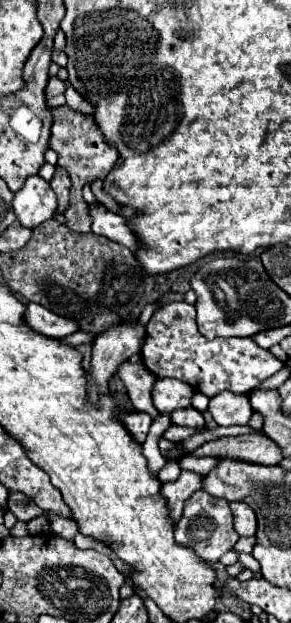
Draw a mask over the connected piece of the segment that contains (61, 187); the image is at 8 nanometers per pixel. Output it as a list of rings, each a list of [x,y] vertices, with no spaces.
[[[59,165],[55,167],[55,177],[51,179],[51,189],[57,193],[57,211],[63,213],[67,209],[69,203],[69,187],[71,187],[71,179],[67,175],[67,171],[63,171]]]

